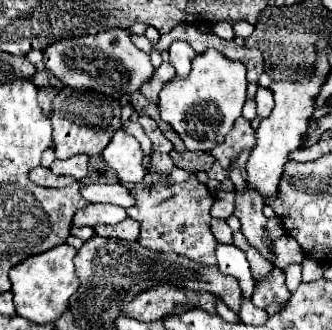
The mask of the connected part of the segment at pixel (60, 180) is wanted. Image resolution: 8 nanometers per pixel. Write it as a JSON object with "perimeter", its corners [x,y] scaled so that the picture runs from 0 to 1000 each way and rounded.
{"perimeter":[[[133,503],[90,515],[84,533],[102,558],[139,564],[139,570],[193,570],[193,564],[211,564],[229,552],[217,533],[169,533],[169,527],[157,527],[151,509],[133,509]]]}

